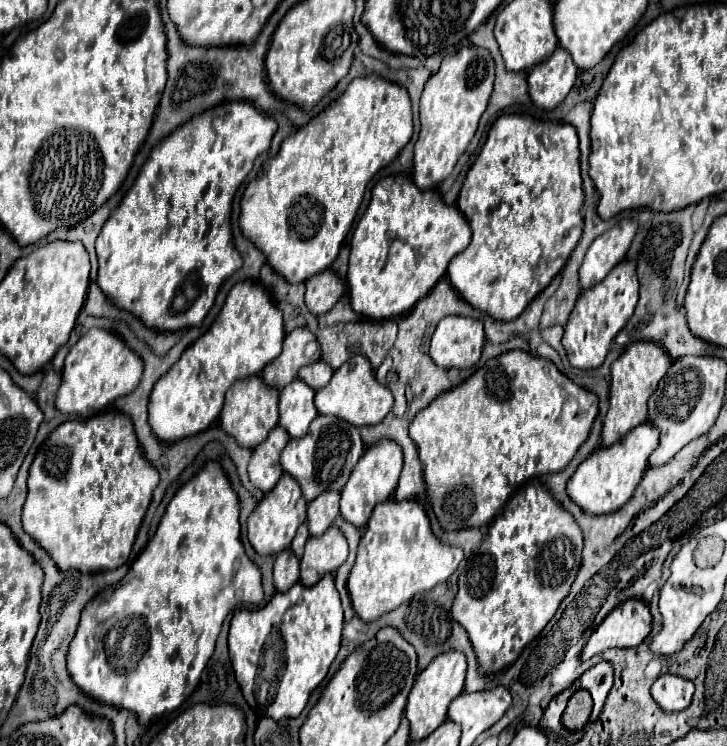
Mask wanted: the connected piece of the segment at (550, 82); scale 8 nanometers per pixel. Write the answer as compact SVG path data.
M557 48L545 62L535 66L529 76L529 96L537 108L557 108L575 84L579 68L573 64L569 52Z

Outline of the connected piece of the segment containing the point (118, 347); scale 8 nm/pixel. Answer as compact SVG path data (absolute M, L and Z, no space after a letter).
M93 328L87 334L83 334L75 346L71 346L65 358L55 408L63 414L75 412L81 416L93 416L119 396L133 392L133 388L137 388L137 384L141 382L141 374L141 358L137 358L137 354L133 354L119 336L101 328Z

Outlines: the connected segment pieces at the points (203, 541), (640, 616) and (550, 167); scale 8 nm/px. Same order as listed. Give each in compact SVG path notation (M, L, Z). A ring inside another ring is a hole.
M207 462L185 486L181 486L181 490L173 496L173 500L169 502L161 522L159 522L159 528L153 536L153 540L147 544L145 552L133 562L133 566L129 568L129 572L125 574L125 580L117 586L111 586L111 588L105 588L101 594L97 594L83 610L81 614L81 622L79 622L79 628L77 628L77 634L75 638L71 640L69 644L69 650L67 650L67 670L71 674L71 680L87 694L87 696L93 696L95 700L101 700L105 704L111 704L111 706L117 706L117 708L123 708L123 710L129 710L137 716L139 724L147 726L151 720L163 716L163 714L169 714L173 712L175 708L181 706L181 702L191 696L191 692L197 688L199 680L201 680L201 672L205 668L205 664L209 662L213 650L215 650L215 640L221 632L221 626L223 626L223 620L225 616L241 606L241 604L259 604L263 600L263 586L261 586L261 572L259 568L247 558L245 550L243 550L243 544L239 540L239 500L237 500L237 494L233 492L225 472L221 470L221 466L217 462Z
M627 600L617 606L609 616L595 628L591 638L587 640L581 660L589 660L591 656L607 650L607 648L629 648L637 646L651 632L651 614L643 600Z
M499 116L481 148L481 154L467 172L457 208L471 224L473 240L457 254L447 268L451 286L473 308L487 312L495 320L515 320L527 304L561 272L583 232L583 186L579 174L579 138L571 124L541 122L531 116ZM495 204L501 204L497 210Z

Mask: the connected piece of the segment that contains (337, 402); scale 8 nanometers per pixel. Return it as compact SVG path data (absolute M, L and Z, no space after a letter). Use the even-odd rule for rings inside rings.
M357 354L349 358L339 370L335 370L333 378L325 388L315 392L315 406L319 414L331 414L361 428L365 424L377 424L389 414L389 410L393 408L393 394L389 392L389 388L377 382L369 360Z

